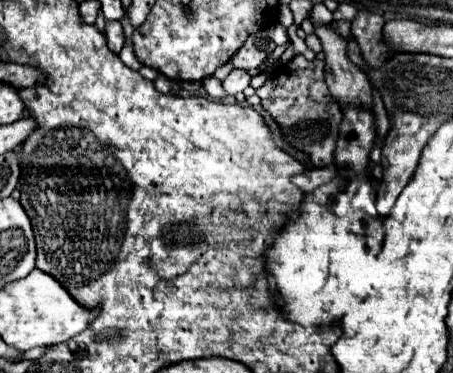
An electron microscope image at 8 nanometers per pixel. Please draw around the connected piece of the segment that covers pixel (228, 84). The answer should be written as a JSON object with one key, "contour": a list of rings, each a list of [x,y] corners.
{"contour":[[[233,70],[233,72],[221,82],[221,86],[223,86],[225,94],[235,96],[235,94],[243,92],[243,90],[249,86],[249,80],[251,80],[251,76],[249,76],[245,70]]]}

